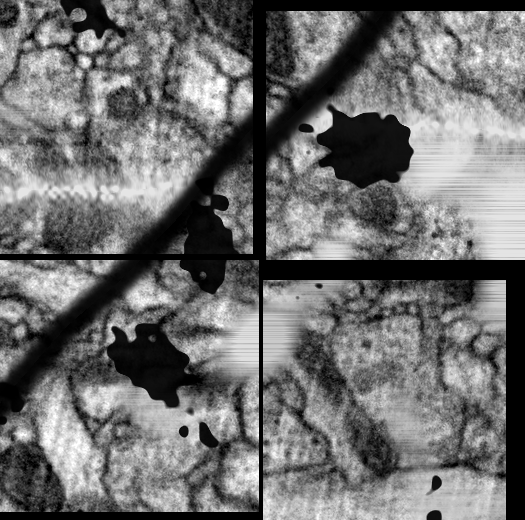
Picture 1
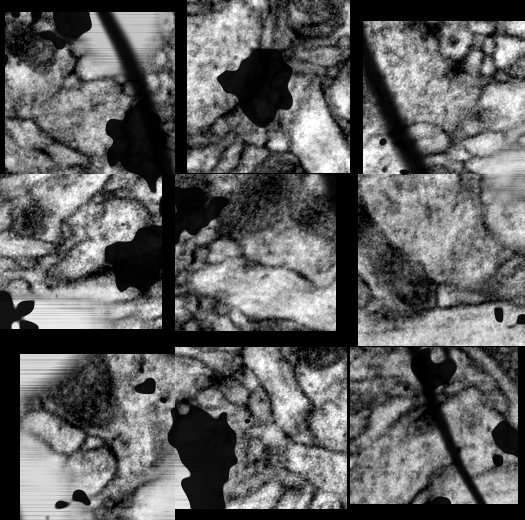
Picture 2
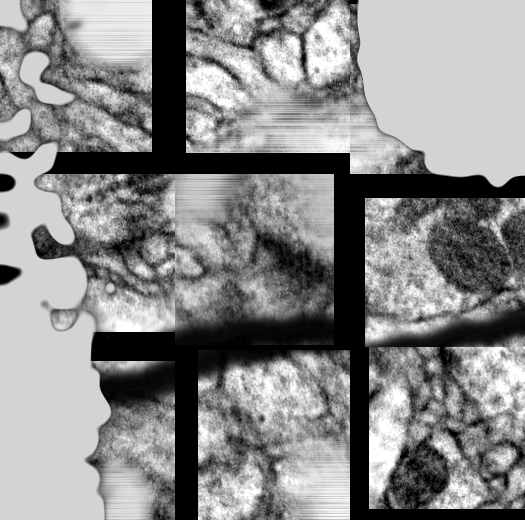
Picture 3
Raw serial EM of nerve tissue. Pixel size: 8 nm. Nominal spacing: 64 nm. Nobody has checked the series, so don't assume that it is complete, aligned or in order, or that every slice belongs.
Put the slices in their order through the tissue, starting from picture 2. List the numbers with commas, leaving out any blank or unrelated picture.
2, 1, 3

